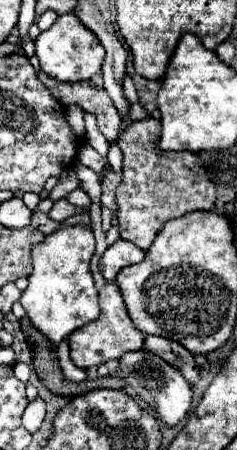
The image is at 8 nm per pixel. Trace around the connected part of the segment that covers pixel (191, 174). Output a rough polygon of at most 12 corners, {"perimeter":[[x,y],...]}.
{"perimeter":[[159,120],[119,134],[119,238],[149,250],[171,218],[213,210],[193,152],[159,150]]}

